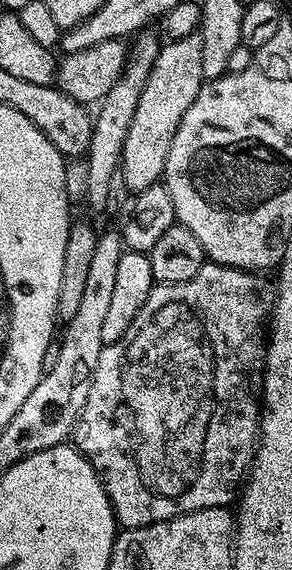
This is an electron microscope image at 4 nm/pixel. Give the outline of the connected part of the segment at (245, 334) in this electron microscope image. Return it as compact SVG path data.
M206 261L191 280L183 284L157 284L147 296L139 316L131 320L131 328L123 332L119 340L102 345L99 364L95 364L93 377L89 379L89 391L71 435L72 445L95 468L99 480L109 497L118 527L134 530L140 526L150 526L165 522L192 510L206 510L212 506L228 507L229 501L238 493L247 471L250 469L255 447L259 441L259 395L261 375L265 368L265 347L267 345L267 323L271 317L275 286L264 273L240 270L224 266L218 262Z

